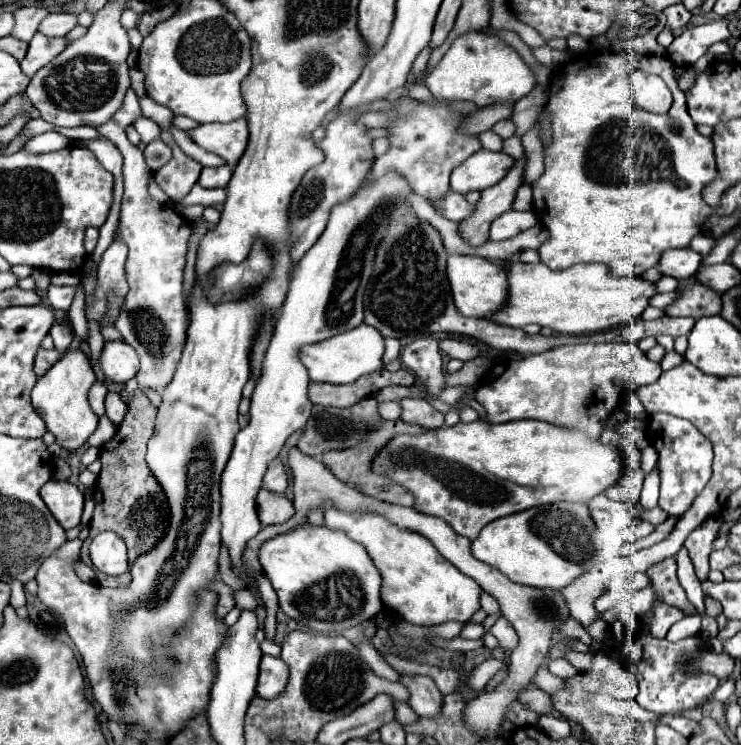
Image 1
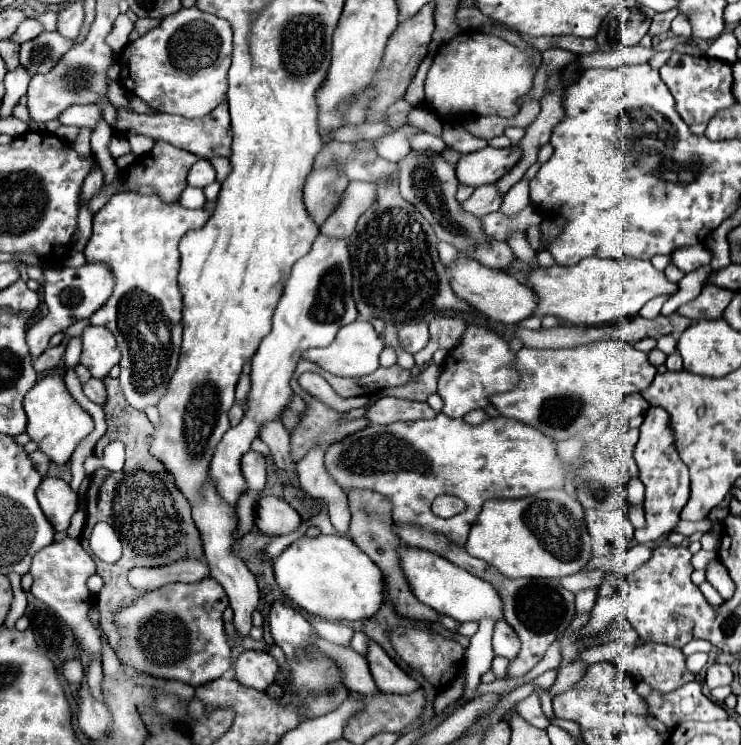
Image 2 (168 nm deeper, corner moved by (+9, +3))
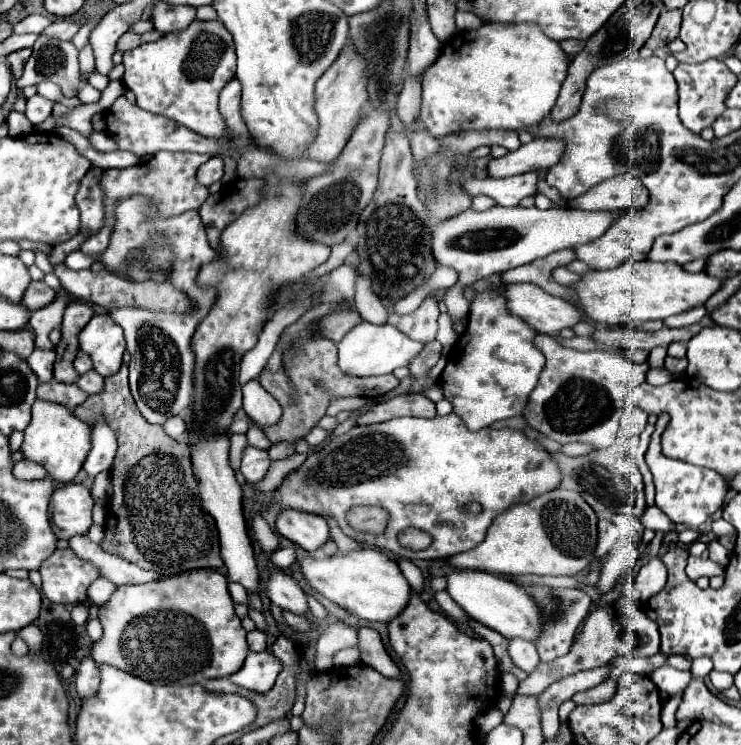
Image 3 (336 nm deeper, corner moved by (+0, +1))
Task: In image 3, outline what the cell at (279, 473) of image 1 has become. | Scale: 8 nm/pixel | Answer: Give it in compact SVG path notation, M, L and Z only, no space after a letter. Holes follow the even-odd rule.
M247 445L247 449L243 451L243 457L241 457L239 471L243 473L247 483L257 483L265 477L267 469L269 469L269 463L271 463L271 459L269 459L267 451Z

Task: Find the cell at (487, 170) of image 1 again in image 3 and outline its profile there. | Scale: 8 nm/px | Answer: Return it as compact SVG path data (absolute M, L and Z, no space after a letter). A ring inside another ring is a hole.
M535 137L531 143L521 145L517 151L507 153L505 157L491 159L487 171L491 177L511 177L519 173L551 169L565 151L561 141L553 141L549 137Z

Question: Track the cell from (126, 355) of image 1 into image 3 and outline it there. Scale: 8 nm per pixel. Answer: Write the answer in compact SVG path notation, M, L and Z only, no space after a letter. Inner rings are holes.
M95 315L79 335L81 349L91 357L93 369L109 377L119 371L123 365L123 353L125 353L125 337L123 329L113 323L109 315Z

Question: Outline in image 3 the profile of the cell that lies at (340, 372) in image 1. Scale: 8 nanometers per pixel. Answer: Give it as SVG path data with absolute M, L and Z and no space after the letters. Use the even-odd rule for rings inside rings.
M361 321L355 325L337 345L339 349L339 367L347 375L365 377L365 375L387 375L393 373L393 369L409 365L413 357L423 349L419 341L413 341L405 337L399 329L393 325L373 325L367 321Z

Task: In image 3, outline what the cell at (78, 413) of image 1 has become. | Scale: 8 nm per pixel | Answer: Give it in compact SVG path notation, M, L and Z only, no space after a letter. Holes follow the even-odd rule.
M35 401L33 419L25 429L25 441L21 445L23 459L39 463L47 469L47 475L57 483L71 483L81 471L85 457L91 451L91 429L89 425L77 421L77 417L63 405Z

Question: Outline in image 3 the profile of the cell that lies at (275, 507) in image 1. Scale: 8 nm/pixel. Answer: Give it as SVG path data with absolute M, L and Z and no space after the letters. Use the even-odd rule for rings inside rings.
M287 509L287 511L279 513L277 529L283 537L287 537L295 545L307 549L309 553L317 551L331 539L329 525L323 517L301 513L295 509Z

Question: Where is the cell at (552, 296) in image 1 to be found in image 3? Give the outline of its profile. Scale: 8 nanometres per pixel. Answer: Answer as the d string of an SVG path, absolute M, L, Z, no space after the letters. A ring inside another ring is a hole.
M625 261L609 271L589 271L575 285L579 295L579 307L583 313L605 325L625 325L625 323L645 323L653 319L665 319L677 313L691 311L707 303L707 299L723 287L721 277L713 277L705 271L689 273L683 265L673 261L653 263L653 261Z

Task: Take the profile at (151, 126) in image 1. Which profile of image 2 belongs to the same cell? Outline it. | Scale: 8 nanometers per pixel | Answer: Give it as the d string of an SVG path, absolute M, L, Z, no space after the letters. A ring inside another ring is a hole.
M128 135L128 141L132 147L132 153L136 153L138 157L146 155L154 147L154 139L148 139L144 135Z

